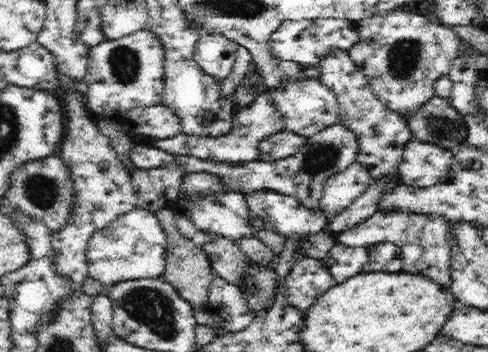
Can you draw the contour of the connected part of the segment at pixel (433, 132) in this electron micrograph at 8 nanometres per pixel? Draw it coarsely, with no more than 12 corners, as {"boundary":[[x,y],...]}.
{"boundary":[[448,97],[408,120],[413,136],[450,150],[469,124]]}

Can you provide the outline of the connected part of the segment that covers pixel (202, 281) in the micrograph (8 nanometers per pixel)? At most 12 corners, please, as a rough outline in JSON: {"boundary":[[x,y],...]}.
{"boundary":[[171,208],[156,212],[166,234],[162,274],[195,309],[216,276],[208,252],[180,233]]}

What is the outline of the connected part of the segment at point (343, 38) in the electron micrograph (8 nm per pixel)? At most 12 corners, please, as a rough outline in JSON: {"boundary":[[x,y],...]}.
{"boundary":[[284,21],[266,48],[317,65],[328,47],[359,42],[355,21]]}

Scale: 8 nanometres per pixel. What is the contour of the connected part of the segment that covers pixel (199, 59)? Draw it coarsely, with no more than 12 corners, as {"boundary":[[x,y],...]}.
{"boundary":[[204,34],[193,59],[221,86],[232,74],[237,43]]}

